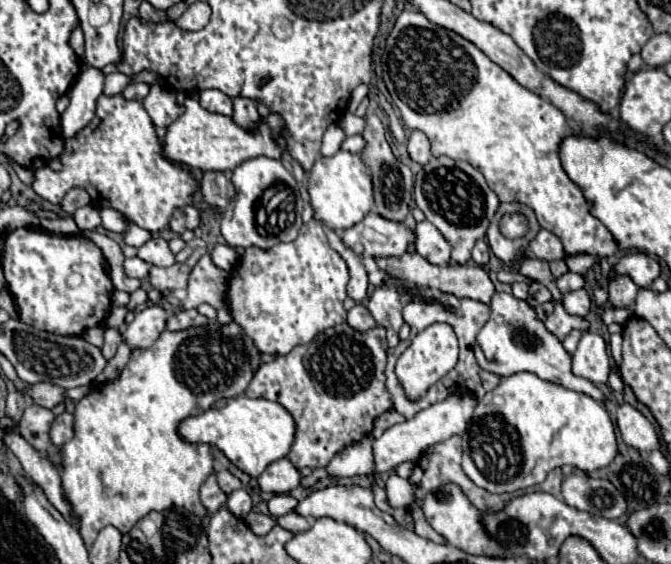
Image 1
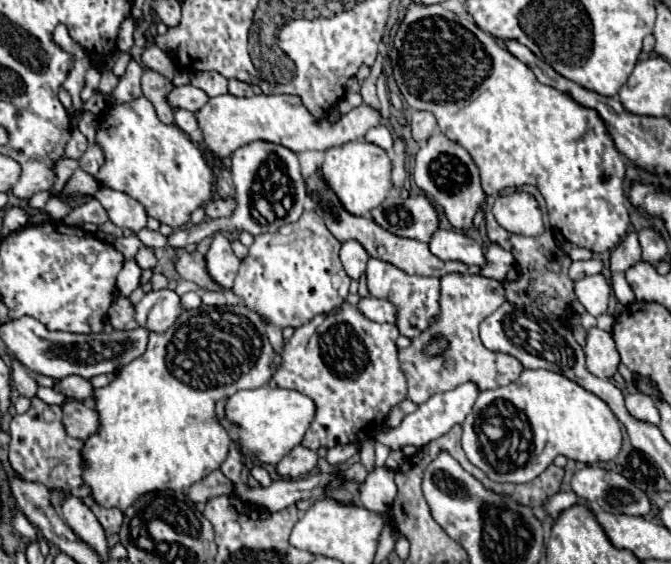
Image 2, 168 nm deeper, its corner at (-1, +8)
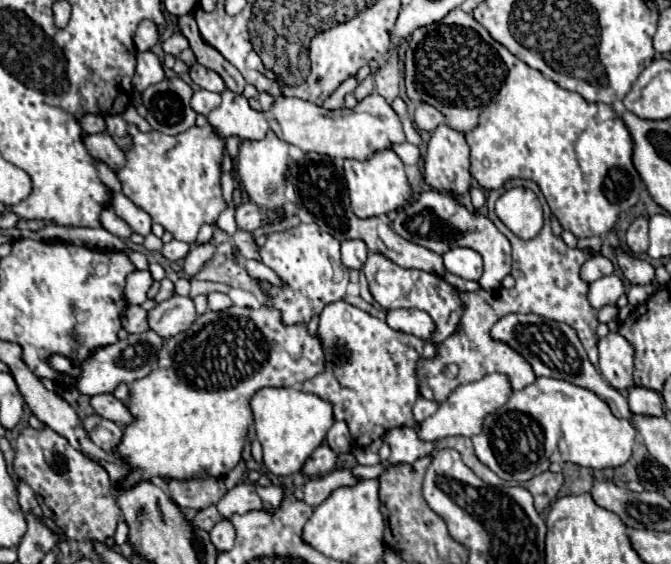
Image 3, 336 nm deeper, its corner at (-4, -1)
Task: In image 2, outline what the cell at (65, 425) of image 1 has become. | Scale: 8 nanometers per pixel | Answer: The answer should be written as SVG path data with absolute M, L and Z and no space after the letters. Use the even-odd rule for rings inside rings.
M65 402L63 406L63 424L69 436L85 440L97 432L99 418L97 410L91 408L87 402Z

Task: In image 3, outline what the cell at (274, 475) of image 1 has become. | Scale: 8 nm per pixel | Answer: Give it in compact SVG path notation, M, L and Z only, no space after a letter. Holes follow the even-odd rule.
M320 445L320 447L310 455L310 459L304 463L302 473L308 475L308 477L324 475L324 473L328 473L328 471L334 469L334 463L336 463L336 453L334 453L328 445Z

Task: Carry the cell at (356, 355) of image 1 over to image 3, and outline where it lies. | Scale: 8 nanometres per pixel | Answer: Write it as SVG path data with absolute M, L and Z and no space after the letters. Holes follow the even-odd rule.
M346 301L324 307L316 337L322 347L328 347L330 361L320 375L302 383L302 391L332 403L334 419L346 421L350 437L358 441L360 447L368 447L394 427L414 427L412 405L418 397L414 369L416 359L422 355L422 339L392 331L382 319L368 315Z

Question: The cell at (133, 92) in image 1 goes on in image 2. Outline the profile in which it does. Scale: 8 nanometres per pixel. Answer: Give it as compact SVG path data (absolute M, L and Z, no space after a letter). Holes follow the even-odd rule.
M145 70L143 78L141 78L141 88L143 88L143 96L155 104L155 112L159 116L159 120L163 124L173 124L173 106L169 106L167 102L167 94L175 88L163 74L153 72L153 70Z

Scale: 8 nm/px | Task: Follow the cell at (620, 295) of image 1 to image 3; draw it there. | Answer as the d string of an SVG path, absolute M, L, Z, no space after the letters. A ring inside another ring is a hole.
M636 219L626 235L626 243L632 255L642 255L648 249L648 219Z

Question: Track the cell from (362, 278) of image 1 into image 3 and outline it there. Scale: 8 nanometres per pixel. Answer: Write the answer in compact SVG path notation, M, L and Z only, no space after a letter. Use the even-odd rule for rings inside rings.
M344 241L342 243L342 263L348 269L360 271L366 263L366 257L368 257L368 249L364 241Z

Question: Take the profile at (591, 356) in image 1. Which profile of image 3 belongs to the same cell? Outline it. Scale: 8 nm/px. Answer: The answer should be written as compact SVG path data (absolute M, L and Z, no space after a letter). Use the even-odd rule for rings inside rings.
M610 331L604 339L598 341L598 371L600 375L618 391L626 391L632 385L632 359L634 351L628 341Z

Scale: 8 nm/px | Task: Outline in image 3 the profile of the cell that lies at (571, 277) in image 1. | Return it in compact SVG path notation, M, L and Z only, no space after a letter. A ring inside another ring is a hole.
M596 255L596 257L590 257L582 269L580 269L580 277L586 281L586 283L594 283L598 281L600 277L606 277L606 275L612 275L612 261L602 257L602 255Z

